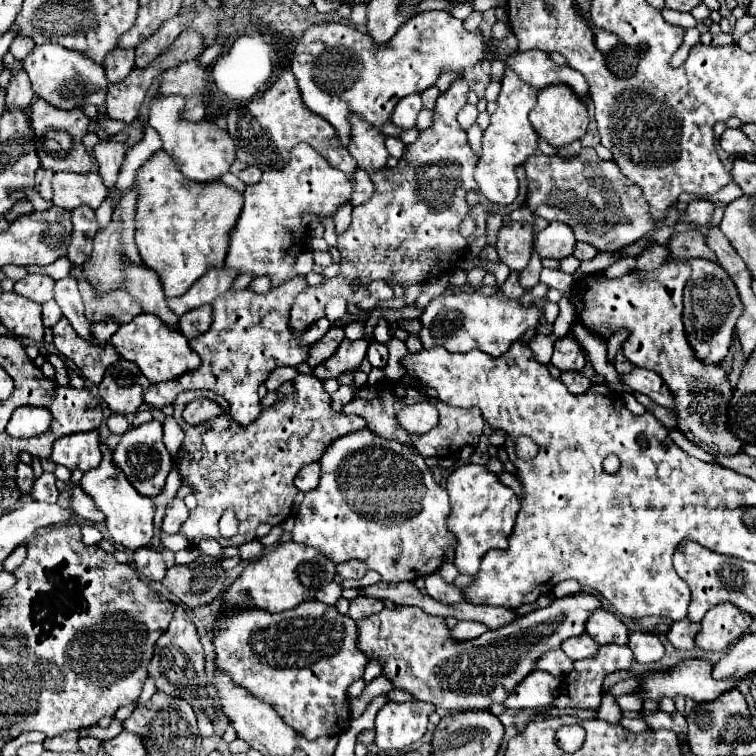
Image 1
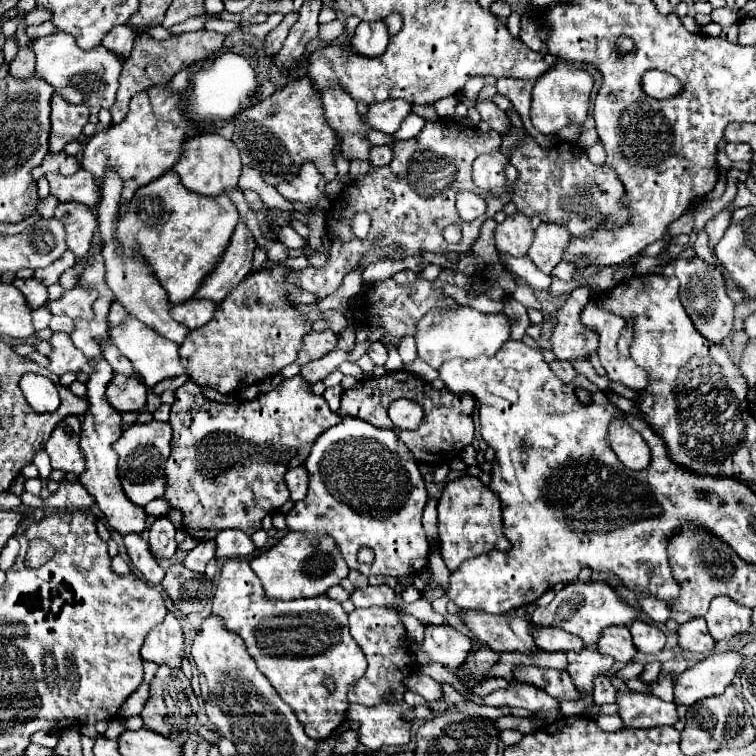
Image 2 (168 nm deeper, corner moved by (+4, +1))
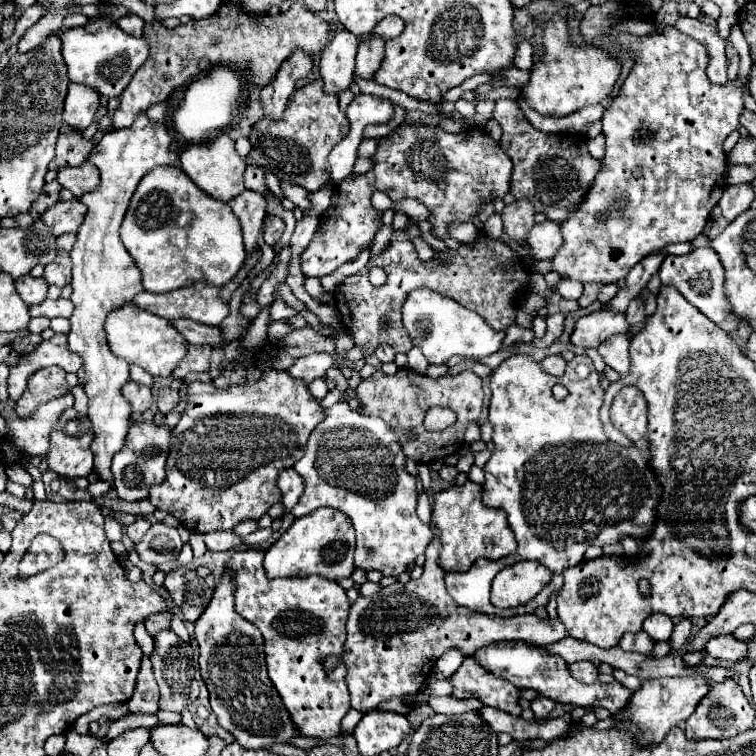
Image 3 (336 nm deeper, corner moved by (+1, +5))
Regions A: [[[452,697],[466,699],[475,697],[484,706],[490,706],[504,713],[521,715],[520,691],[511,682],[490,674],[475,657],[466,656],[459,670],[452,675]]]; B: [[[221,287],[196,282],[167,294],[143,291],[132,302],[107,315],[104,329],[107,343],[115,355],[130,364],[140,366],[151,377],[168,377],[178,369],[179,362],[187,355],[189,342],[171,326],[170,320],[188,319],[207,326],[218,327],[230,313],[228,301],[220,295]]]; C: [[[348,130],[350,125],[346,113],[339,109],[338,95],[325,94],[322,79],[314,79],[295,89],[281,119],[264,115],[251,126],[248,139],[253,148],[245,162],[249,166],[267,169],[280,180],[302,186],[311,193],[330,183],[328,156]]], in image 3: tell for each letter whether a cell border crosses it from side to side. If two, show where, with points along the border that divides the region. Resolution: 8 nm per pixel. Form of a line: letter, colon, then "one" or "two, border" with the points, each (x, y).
A: one
B: two, border (131, 303), (150, 313), (169, 320)
C: one

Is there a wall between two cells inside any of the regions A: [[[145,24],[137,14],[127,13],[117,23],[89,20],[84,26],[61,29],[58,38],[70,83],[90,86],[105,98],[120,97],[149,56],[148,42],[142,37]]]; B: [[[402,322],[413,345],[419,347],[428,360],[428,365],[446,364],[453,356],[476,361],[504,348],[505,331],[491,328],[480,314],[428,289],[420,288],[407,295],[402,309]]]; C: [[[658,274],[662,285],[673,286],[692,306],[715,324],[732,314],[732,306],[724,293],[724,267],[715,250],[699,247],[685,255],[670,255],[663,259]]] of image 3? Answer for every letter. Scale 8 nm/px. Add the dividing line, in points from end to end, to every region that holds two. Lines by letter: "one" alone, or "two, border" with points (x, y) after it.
A: two, border (115, 23), (126, 33), (141, 37)
B: one
C: one

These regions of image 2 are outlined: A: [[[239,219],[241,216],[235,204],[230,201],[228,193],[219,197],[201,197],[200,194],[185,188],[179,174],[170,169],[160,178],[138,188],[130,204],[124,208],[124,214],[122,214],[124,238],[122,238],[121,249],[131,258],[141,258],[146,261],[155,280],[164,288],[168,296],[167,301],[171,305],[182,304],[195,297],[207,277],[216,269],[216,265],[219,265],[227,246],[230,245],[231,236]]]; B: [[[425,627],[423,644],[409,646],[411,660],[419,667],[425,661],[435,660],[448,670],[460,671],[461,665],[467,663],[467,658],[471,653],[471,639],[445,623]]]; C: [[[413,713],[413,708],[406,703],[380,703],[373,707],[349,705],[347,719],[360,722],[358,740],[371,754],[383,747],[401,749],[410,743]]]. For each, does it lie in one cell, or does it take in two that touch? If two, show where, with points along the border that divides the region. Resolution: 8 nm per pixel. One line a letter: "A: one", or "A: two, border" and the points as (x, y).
A: one
B: one
C: one

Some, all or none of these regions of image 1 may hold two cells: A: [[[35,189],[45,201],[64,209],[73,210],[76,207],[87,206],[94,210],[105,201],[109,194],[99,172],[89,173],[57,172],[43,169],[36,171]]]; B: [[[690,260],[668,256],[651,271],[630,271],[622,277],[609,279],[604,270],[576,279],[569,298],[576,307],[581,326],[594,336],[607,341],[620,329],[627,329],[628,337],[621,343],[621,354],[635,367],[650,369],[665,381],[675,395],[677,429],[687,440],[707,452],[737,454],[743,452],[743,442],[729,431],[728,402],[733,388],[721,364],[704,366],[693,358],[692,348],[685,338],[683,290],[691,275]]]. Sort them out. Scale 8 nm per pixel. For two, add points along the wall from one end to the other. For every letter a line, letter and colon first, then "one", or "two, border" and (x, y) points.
A: two, border (55, 173), (50, 180), (53, 193), (51, 201)
B: one

